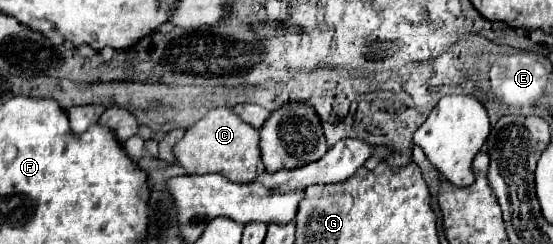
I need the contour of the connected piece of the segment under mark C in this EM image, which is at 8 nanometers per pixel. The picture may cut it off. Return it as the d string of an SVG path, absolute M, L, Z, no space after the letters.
M211 108L201 120L197 120L191 128L185 130L185 136L173 146L173 154L179 166L185 168L187 174L207 174L215 172L231 182L253 182L257 176L257 164L259 164L259 130L243 122L237 114L233 114L231 108Z

